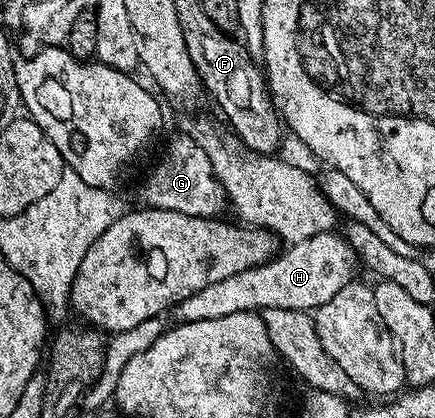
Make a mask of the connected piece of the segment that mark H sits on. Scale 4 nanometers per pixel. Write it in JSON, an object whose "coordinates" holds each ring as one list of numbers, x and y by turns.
{"coordinates":[[336,232,316,234,303,242,283,247,266,264,232,274,232,278,224,278,224,282,212,282,212,286,204,286,204,290,196,290,196,294,179,300,172,309,173,319,187,324,268,308,310,312,350,284,355,277,355,268,358,268,357,254,343,235]]}

